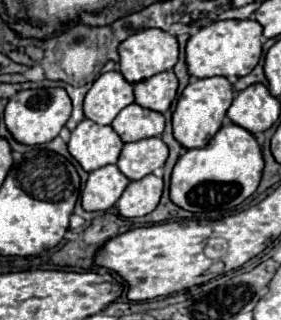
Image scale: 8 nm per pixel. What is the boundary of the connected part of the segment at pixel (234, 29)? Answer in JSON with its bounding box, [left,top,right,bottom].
[185,19,263,81]

